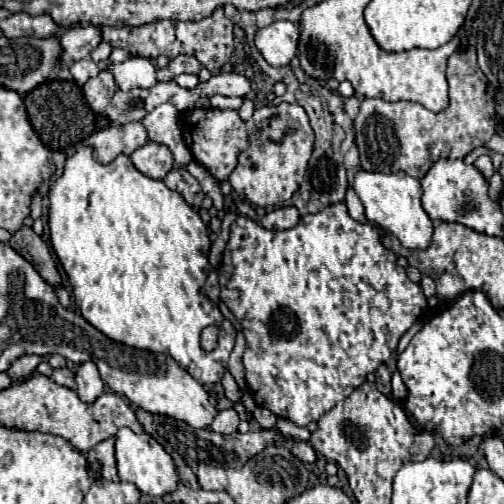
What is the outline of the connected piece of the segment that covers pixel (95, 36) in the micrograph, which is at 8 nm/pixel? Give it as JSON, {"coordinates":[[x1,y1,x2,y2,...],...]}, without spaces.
{"coordinates":[[72,26,60,38,62,44,62,64,70,66,74,60,88,58,88,54,102,42,102,32,98,26]]}

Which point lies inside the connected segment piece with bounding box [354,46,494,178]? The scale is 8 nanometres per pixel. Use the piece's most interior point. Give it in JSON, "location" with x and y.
{"location":[391,136]}

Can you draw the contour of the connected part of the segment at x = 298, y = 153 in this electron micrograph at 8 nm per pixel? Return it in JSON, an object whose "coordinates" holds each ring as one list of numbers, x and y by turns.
{"coordinates":[[278,104,278,106,262,106,256,108,252,118,246,122,246,130,248,130,248,148,244,152,240,152,238,156,238,166,236,170,230,174,230,184,236,190,236,194,244,200,248,200,250,204,256,206,276,206,280,202,290,200,290,196,298,190,300,182,304,180,306,174,306,166,312,154,312,144,314,144,314,132,308,124,308,116,304,112,302,106,298,104]]}

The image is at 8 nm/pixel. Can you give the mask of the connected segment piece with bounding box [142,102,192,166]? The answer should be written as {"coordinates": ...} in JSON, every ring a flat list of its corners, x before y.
{"coordinates":[[166,102,166,104,160,104,158,108,154,108,154,112,150,112,142,120,142,124,148,130,150,140,166,144,170,148,170,152,174,154,174,160,184,166,192,160,192,154,182,140,182,130,178,128,178,116,180,116,180,112,174,108,174,104]]}

